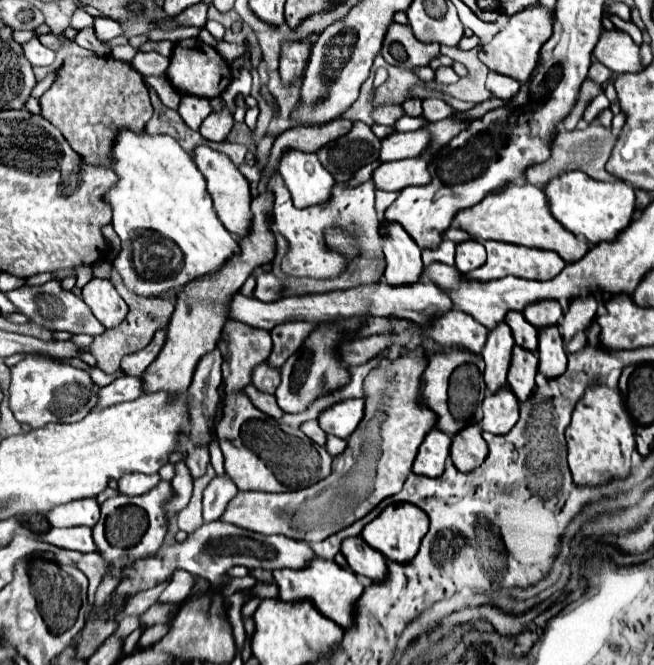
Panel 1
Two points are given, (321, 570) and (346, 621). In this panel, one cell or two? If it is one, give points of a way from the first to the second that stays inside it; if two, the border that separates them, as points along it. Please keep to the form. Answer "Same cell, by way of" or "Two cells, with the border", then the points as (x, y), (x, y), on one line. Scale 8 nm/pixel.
Same cell, by way of (334, 595)

